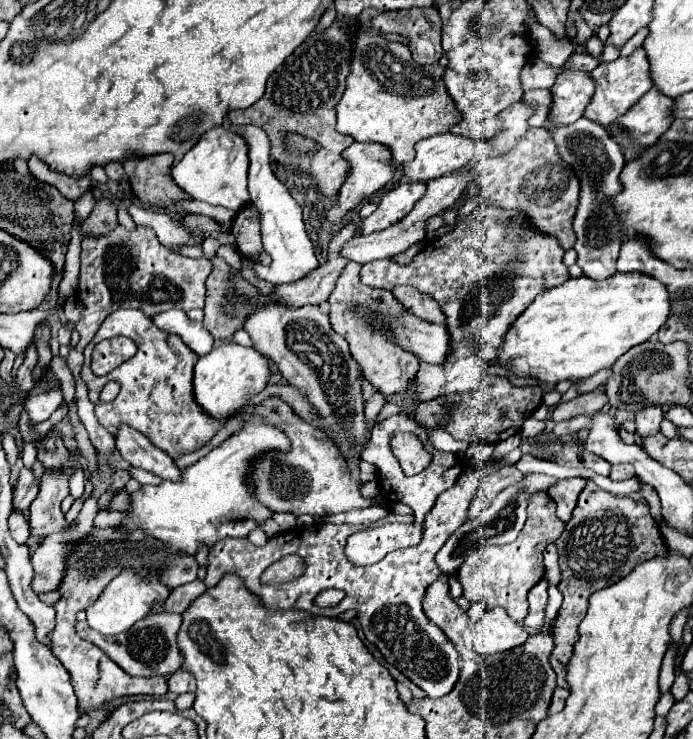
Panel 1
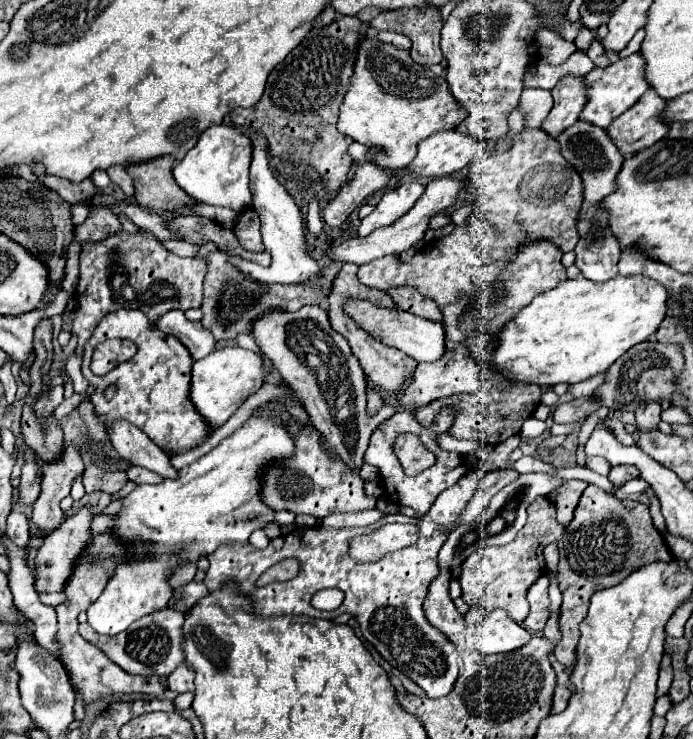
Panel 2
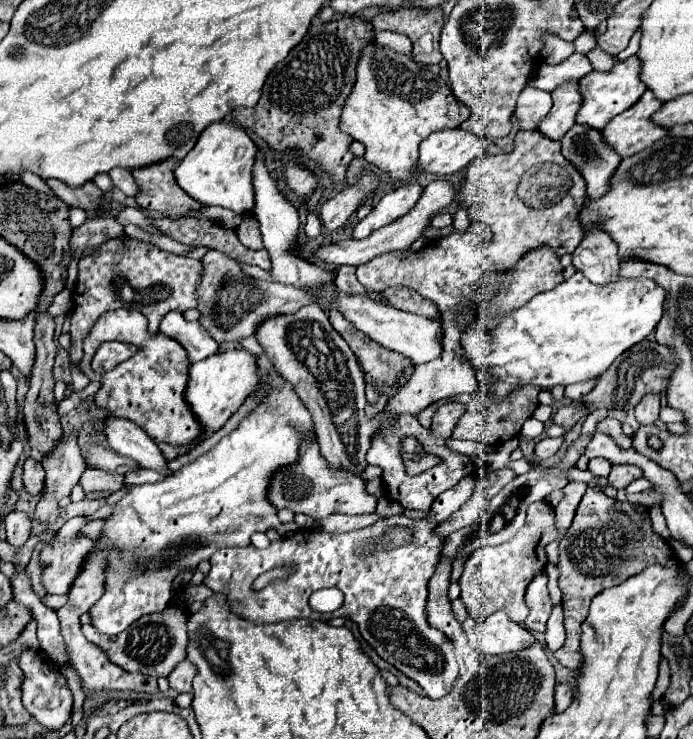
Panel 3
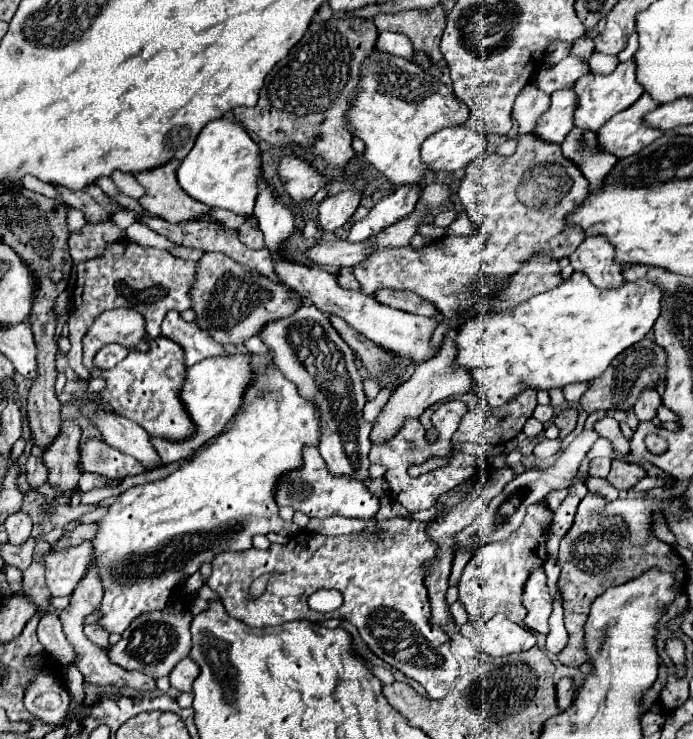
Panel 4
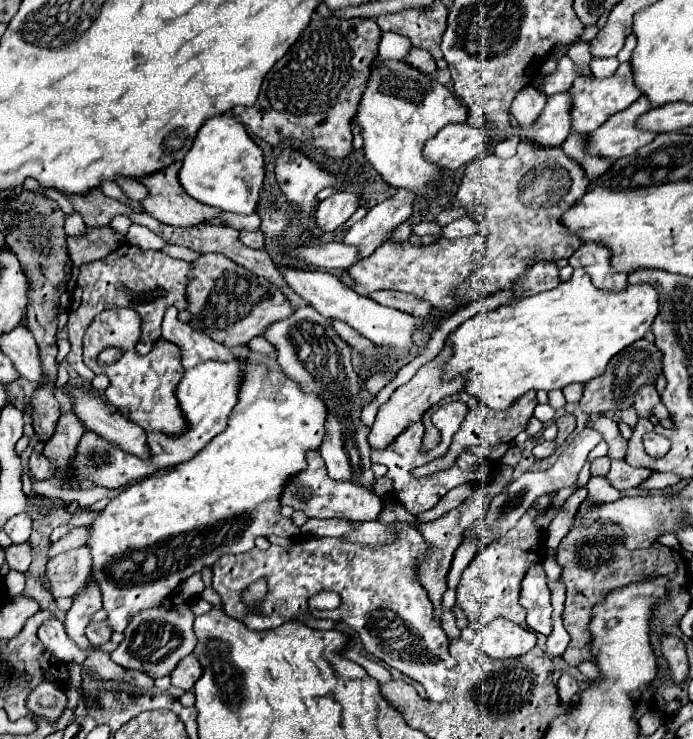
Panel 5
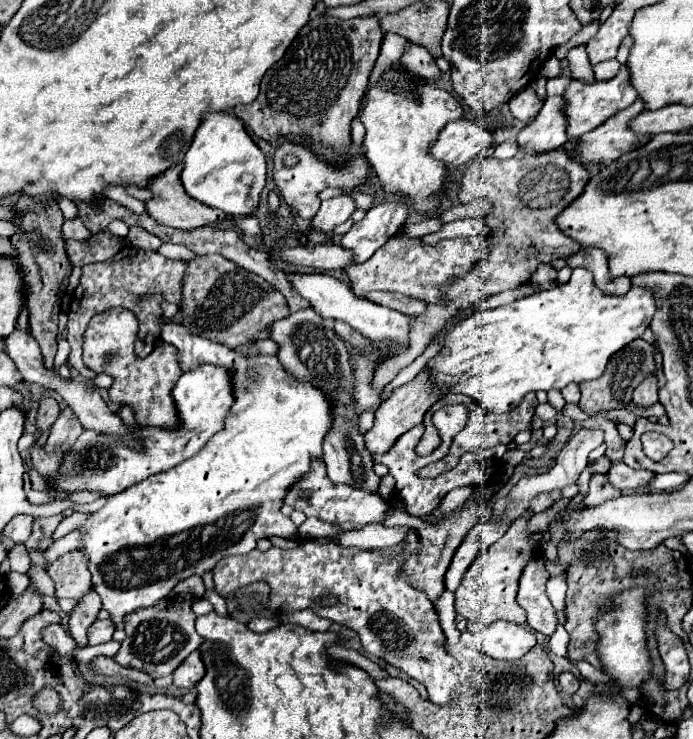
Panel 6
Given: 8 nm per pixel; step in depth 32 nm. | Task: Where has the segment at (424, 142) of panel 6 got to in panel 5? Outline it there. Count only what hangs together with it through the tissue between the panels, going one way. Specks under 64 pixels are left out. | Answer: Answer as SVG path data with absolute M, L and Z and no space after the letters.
M378 56L372 62L352 126L362 130L366 160L390 186L410 188L416 196L424 196L440 176L440 170L422 158L424 142L444 126L464 122L468 110L432 74L422 74L404 60L382 60L380 66L376 62Z

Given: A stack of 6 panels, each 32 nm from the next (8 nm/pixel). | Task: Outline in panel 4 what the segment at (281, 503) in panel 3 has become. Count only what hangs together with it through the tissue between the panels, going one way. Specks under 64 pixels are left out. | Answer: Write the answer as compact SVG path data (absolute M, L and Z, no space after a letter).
M318 446L304 448L304 464L292 472L280 476L280 484L276 484L276 504L290 506L298 512L304 512L310 518L326 518L326 516L356 516L356 518L372 518L378 512L378 498L366 490L360 480L352 480L352 476L332 476L324 458L318 452Z

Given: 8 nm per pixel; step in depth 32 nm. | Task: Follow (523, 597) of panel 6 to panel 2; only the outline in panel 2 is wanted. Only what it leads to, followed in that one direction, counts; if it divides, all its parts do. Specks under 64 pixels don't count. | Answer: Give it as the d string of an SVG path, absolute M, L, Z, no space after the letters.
M540 576L536 580L536 584L530 586L528 590L528 602L530 602L530 614L528 618L522 622L524 628L532 630L532 632L542 632L546 620L548 620L548 576Z

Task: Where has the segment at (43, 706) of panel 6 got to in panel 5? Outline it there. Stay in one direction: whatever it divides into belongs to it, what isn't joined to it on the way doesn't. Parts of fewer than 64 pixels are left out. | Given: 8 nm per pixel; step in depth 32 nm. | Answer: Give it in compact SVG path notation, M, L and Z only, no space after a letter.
M42 680L26 698L28 708L46 720L58 720L64 712L64 706L68 704L66 694L60 690L60 686L52 680Z

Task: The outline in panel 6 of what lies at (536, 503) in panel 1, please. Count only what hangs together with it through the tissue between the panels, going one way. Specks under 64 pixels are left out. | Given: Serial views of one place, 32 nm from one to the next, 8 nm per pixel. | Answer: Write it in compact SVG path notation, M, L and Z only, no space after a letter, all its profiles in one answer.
M524 512L518 522L498 542L482 550L466 570L462 584L456 590L456 612L468 620L468 630L478 632L500 618L514 624L526 622L524 610L516 604L516 588L526 568L526 560L542 558L542 546L532 542L532 532L528 530L528 520L532 516L532 512Z

